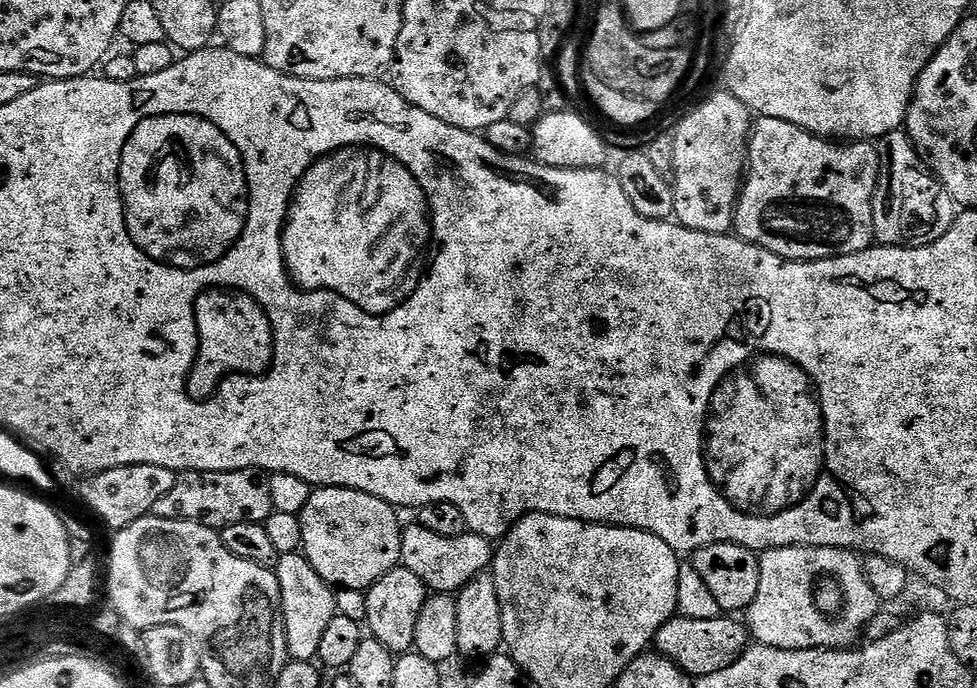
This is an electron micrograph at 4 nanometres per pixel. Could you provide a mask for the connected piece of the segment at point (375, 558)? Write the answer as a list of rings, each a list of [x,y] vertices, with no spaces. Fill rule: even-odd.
[[[322,488],[313,491],[310,502],[299,514],[302,522],[302,554],[314,566],[314,570],[327,584],[341,588],[358,588],[367,590],[371,588],[378,578],[400,564],[400,551],[402,550],[402,523],[398,517],[397,509],[382,502],[365,492],[350,490],[349,488]]]

